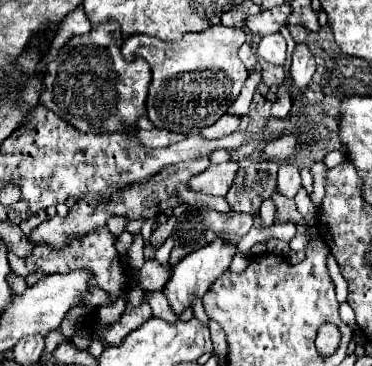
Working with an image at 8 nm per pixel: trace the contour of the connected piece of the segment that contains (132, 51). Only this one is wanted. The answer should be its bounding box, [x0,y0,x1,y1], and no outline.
[121,25,247,133]

